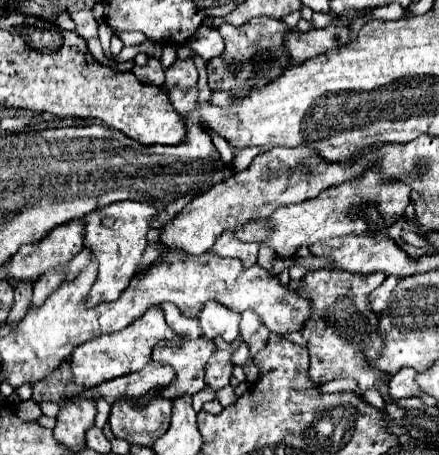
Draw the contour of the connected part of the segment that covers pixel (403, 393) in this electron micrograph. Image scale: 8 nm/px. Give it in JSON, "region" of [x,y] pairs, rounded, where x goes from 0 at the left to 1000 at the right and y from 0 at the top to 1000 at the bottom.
{"region":[[[913,809],[886,840],[886,866],[895,875],[932,875],[954,866],[954,848],[945,840],[950,818],[936,809]]]}

